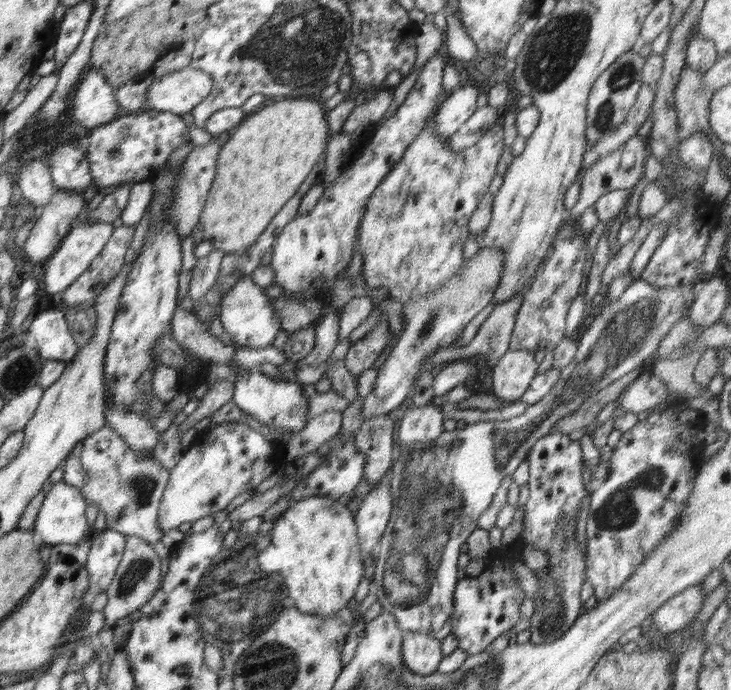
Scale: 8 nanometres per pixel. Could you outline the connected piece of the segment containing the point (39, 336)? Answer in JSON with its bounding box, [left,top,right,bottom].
[28,307,79,362]

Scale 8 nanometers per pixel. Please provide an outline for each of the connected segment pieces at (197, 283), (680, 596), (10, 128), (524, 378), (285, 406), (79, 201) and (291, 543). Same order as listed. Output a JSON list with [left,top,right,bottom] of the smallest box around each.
[[188,250,225,303],[652,584,706,634],[3,74,58,141],[489,349,537,401],[230,366,308,433],[22,190,84,263],[258,497,364,618]]

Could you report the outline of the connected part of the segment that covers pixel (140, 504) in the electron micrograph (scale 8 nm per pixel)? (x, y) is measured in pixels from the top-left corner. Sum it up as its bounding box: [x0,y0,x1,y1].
[79,424,170,547]

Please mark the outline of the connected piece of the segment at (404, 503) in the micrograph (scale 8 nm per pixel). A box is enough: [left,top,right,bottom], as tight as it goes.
[372,361,601,640]

